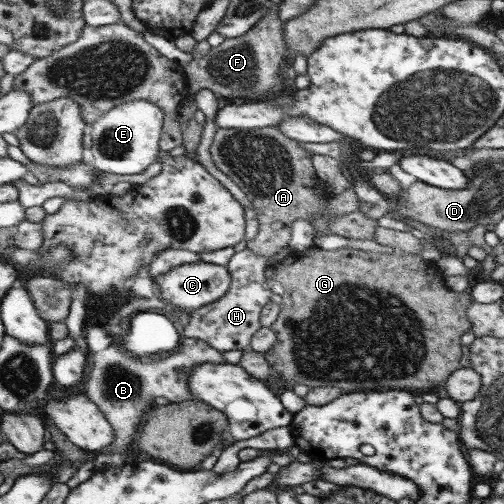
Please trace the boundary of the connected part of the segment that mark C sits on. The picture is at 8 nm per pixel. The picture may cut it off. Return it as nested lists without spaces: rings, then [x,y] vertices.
[[[202,260],[193,264],[182,264],[157,278],[161,296],[166,299],[169,306],[183,308],[189,314],[223,298],[231,288],[232,282],[233,277],[227,265],[207,263]]]

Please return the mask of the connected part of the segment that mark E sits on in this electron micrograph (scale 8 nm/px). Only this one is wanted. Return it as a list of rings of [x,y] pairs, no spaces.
[[[135,100],[126,102],[105,112],[98,121],[93,124],[89,132],[92,136],[92,147],[90,152],[94,157],[93,165],[103,172],[111,174],[141,174],[153,163],[157,163],[159,152],[161,152],[160,140],[164,129],[164,120],[167,114],[154,102]]]

